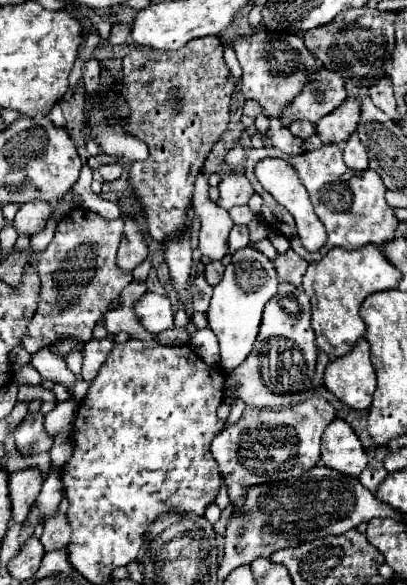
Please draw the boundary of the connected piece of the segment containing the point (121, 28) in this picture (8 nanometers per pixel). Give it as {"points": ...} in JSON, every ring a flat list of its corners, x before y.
{"points":[[114,23,112,25,112,35,110,35,110,45,124,45,130,33,130,25,128,23]]}

